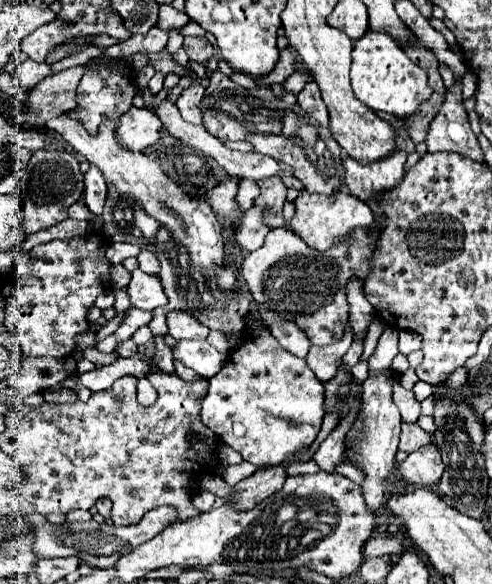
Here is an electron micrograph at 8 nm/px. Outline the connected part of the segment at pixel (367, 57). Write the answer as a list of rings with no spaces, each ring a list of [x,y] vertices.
[[[367,31],[353,49],[351,83],[355,97],[367,105],[371,111],[385,111],[401,119],[411,117],[423,101],[427,101],[433,89],[427,85],[427,73],[417,67],[389,35],[377,35],[377,31]]]

